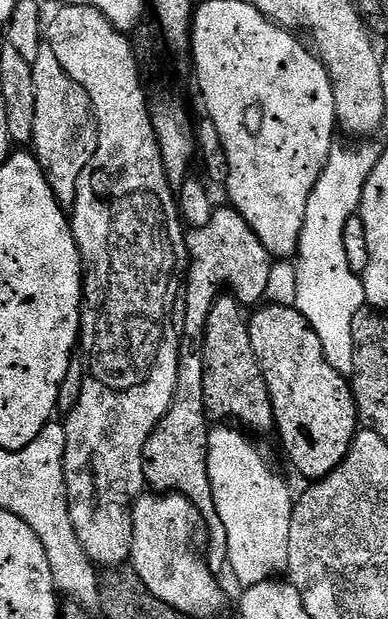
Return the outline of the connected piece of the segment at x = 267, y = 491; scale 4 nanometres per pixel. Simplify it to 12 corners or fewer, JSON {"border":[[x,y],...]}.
{"border":[[246,431],[207,433],[209,486],[244,589],[289,562],[292,497]]}

